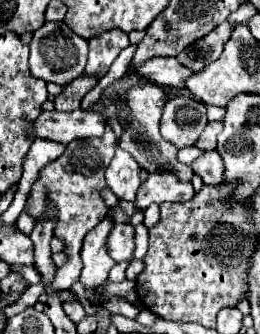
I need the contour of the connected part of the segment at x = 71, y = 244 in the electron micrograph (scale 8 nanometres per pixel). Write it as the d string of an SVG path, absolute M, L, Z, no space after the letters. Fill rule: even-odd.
M110 127L106 129L106 135L102 135L98 139L82 139L78 143L68 143L64 155L58 157L56 161L48 163L42 169L38 181L32 185L28 211L34 219L38 219L44 213L44 199L46 197L58 207L58 225L56 225L54 235L66 243L64 253L70 257L70 261L66 265L62 265L54 275L52 285L58 289L70 289L70 285L78 279L80 269L82 269L80 249L82 249L84 235L86 235L86 231L94 229L96 223L100 219L104 219L104 215L108 211L108 207L102 201L98 191L102 187L106 187L104 169L108 167L108 163L114 157L114 143L116 143L116 135Z

